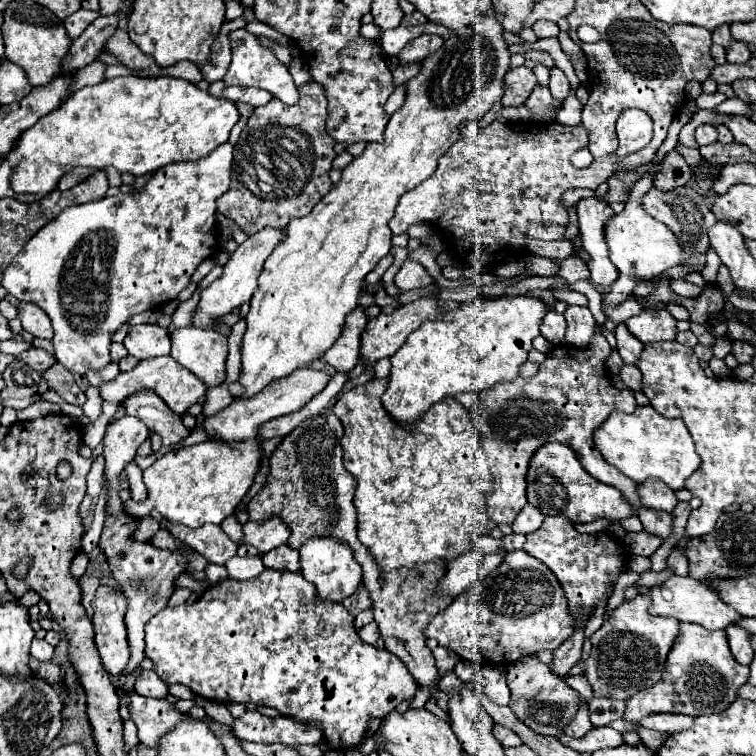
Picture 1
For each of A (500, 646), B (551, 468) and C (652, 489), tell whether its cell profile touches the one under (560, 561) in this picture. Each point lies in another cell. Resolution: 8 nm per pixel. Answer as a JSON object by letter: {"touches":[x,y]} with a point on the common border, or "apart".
{"A":{"touches":[563,593]},"B":{"touches":[563,515]},"C":"apart"}

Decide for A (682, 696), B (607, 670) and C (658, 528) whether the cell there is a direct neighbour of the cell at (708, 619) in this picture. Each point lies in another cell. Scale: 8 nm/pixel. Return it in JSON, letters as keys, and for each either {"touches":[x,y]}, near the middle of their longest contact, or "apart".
{"A":{"touches":[703,626]},"B":{"touches":[660,615]},"C":"apart"}

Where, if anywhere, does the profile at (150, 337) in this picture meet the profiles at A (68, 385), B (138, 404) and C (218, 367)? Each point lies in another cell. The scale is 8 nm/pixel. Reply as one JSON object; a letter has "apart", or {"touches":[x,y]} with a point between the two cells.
{"A":"apart","B":"apart","C":{"touches":[171,344]}}

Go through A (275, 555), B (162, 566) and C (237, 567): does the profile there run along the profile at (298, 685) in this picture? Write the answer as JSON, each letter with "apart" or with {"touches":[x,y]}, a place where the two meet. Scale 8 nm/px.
{"A":{"touches":[283,569]},"B":{"touches":[145,626]},"C":{"touches":[246,579]}}

